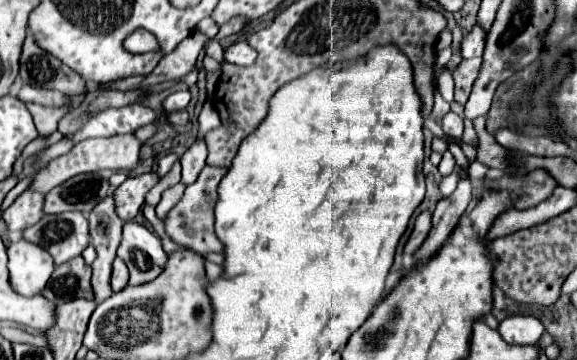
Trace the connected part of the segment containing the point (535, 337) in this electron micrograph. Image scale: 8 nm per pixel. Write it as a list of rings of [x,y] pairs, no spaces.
[[[513,314],[507,316],[501,324],[499,324],[499,334],[505,342],[509,344],[537,344],[541,334],[545,332],[545,326],[541,324],[539,318],[535,316],[521,316],[521,314]]]

